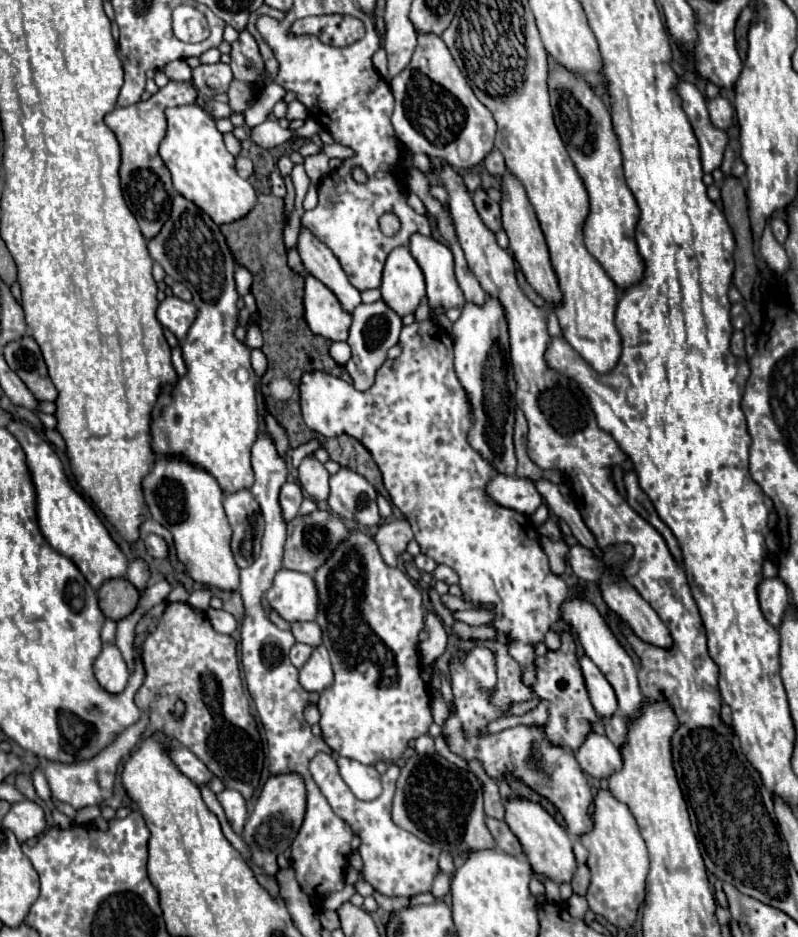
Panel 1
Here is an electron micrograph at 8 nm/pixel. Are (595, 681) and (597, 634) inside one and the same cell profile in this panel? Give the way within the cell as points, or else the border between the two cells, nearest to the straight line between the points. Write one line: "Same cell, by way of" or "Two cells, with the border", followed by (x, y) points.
Two cells, with the border (581, 653), (586, 654), (610, 682), (610, 685), (612, 685), (616, 692), (619, 710)

